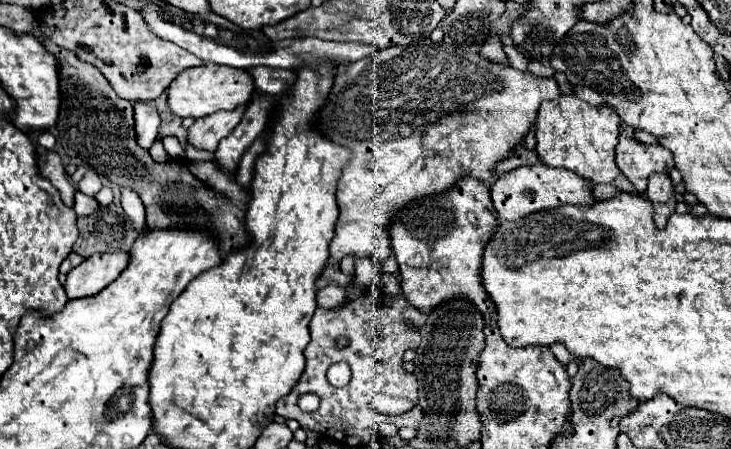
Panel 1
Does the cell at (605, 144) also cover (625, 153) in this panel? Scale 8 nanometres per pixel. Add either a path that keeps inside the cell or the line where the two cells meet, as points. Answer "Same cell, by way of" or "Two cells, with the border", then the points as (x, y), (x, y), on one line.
Two cells, with the border (622, 124), (619, 133), (619, 144), (615, 151), (615, 161), (622, 174), (633, 184), (639, 195)

